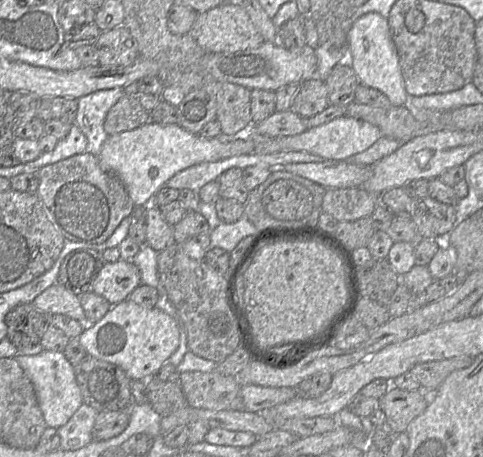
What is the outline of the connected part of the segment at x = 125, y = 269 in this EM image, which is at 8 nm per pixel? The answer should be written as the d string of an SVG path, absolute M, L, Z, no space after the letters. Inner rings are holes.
M118 260L105 263L98 273L92 291L104 297L111 305L128 299L141 284L139 269L133 262Z

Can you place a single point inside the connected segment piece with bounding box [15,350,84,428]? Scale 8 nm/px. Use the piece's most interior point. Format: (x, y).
(53, 376)

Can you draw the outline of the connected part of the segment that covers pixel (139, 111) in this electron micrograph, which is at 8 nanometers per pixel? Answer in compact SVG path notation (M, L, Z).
M125 94L107 113L104 130L108 136L134 130L150 121L150 113L140 104L138 95Z

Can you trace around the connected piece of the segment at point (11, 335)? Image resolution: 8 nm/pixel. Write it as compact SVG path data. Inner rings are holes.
M26 303L12 308L5 317L5 323L6 337L19 351L41 342L49 320L48 315L35 308L32 303Z

